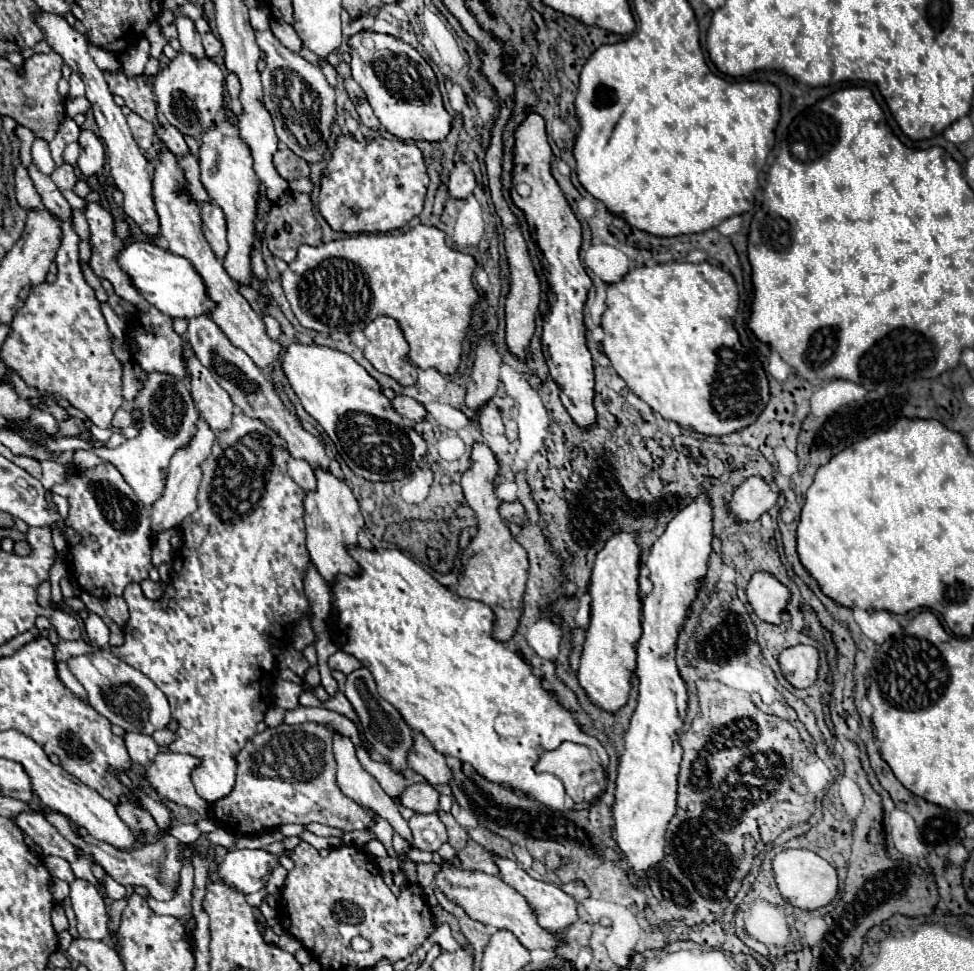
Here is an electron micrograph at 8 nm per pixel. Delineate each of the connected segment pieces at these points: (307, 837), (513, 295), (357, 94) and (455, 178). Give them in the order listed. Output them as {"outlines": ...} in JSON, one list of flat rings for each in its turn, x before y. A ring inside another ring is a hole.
{"outlines":[[[309,831,302,833,300,839,310,843,310,845,314,845,316,849,332,849,332,847,338,847,338,845,343,844,342,839,338,839,338,837,321,837]],[[504,233,504,247,508,255,508,265,510,265,510,293,506,299,506,343,510,351,518,357,526,357,526,347,530,343,530,337,534,333,534,319,540,303,540,279,534,271,526,241,522,233]],[[346,77,344,85,346,85,346,91,348,91,350,99,366,99,366,95,364,95,362,87,360,87,360,85,358,85,358,83,356,83,352,77]],[[456,163,454,171,450,173,450,195,456,197,456,199,464,199,468,195,472,195,476,187,476,177,474,177,474,171,470,169,468,163]]]}

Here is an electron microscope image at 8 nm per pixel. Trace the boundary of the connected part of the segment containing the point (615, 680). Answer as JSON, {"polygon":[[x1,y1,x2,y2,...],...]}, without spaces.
{"polygon":[[618,531,610,535,596,555,592,571,592,615,586,633,586,645,580,659,578,681,590,699,606,711,618,711,626,705,630,693,630,677,636,661,636,641,642,633,642,601,638,587,640,545,636,533]]}

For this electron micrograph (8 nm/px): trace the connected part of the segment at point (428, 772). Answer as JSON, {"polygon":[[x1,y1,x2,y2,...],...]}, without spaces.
{"polygon":[[422,733,414,735,414,747,408,753,408,767,432,785,446,785,452,781,452,771,446,765,444,755,438,753]]}

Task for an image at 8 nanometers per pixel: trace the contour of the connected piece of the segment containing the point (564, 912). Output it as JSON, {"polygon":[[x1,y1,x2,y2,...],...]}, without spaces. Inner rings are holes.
{"polygon":[[498,859,502,879,522,893,538,913,538,923,550,931,562,931,578,921,576,899,558,885,532,879,516,861]]}

